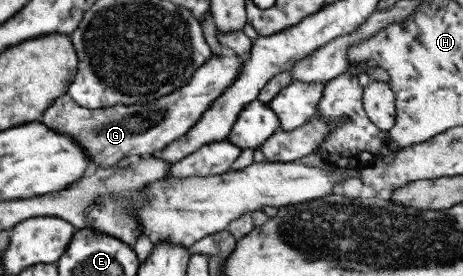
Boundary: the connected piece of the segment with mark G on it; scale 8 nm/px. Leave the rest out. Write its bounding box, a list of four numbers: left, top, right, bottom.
[39,49,243,167]

